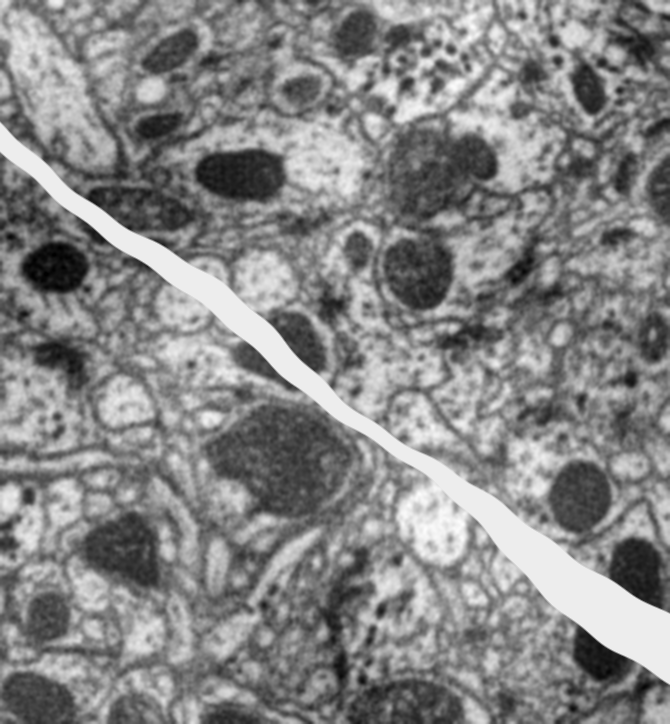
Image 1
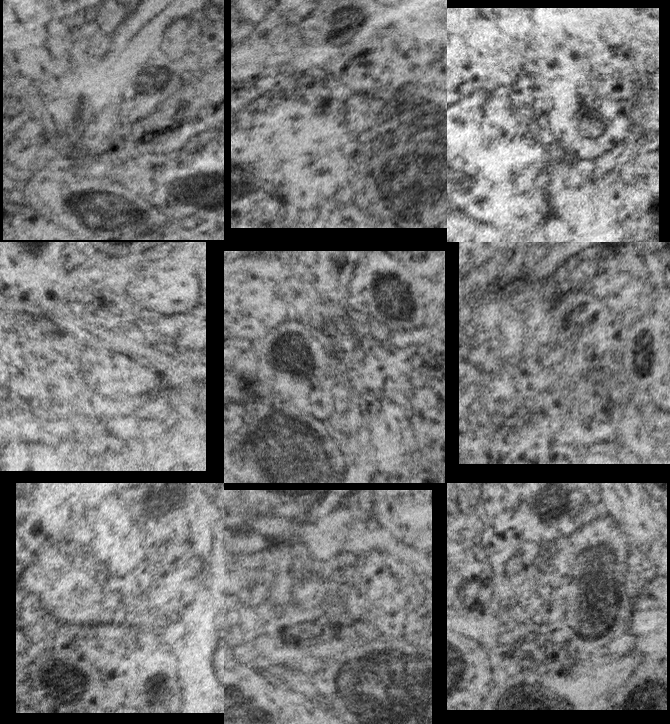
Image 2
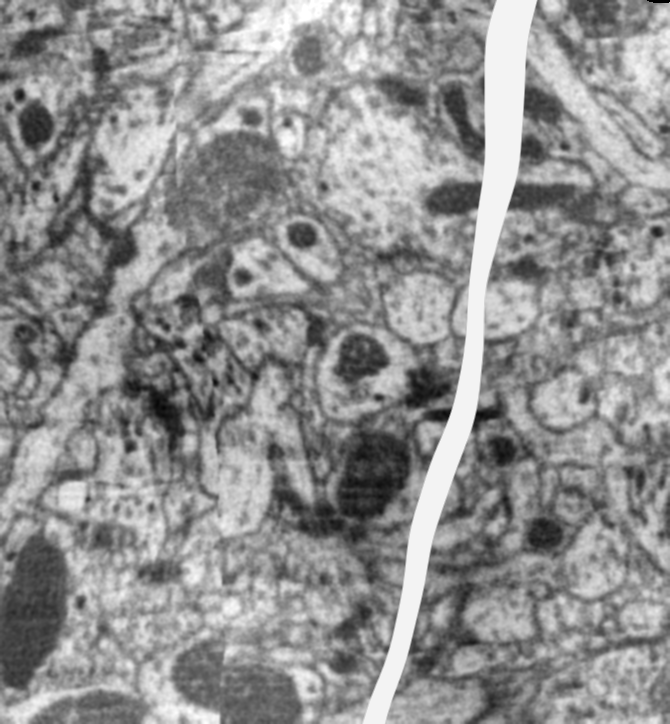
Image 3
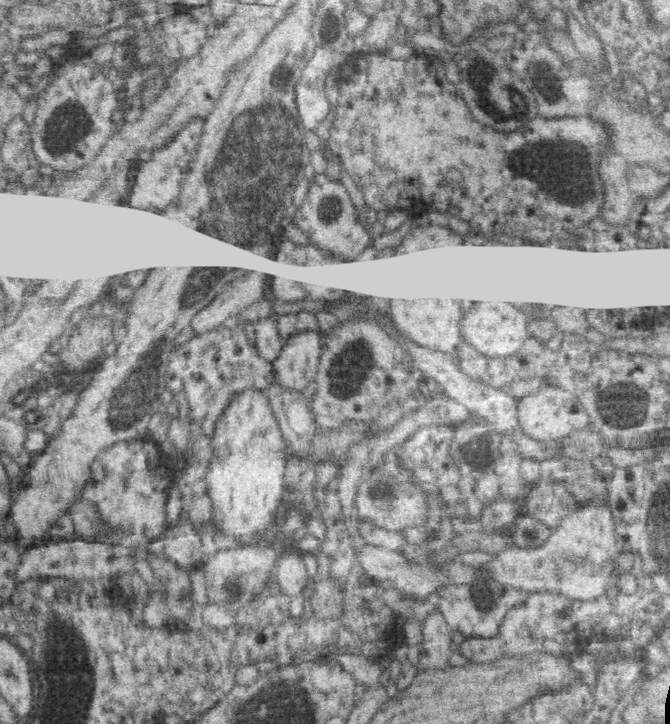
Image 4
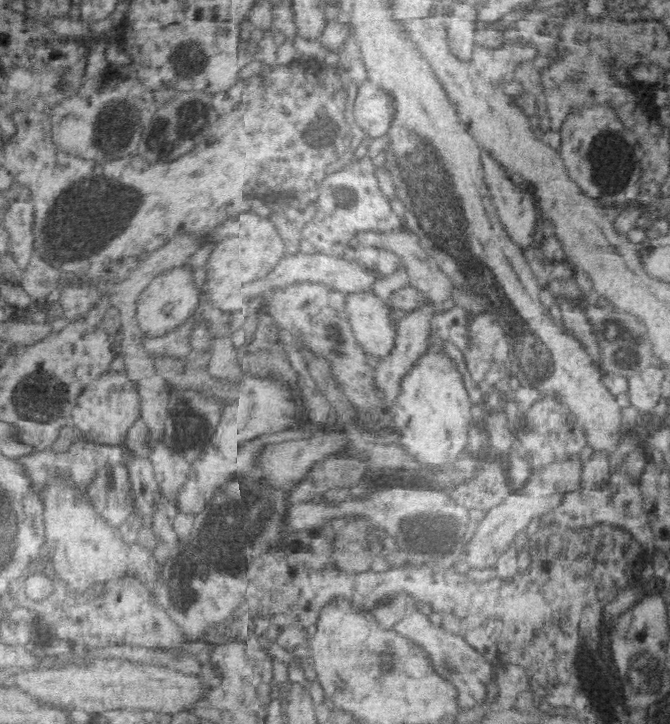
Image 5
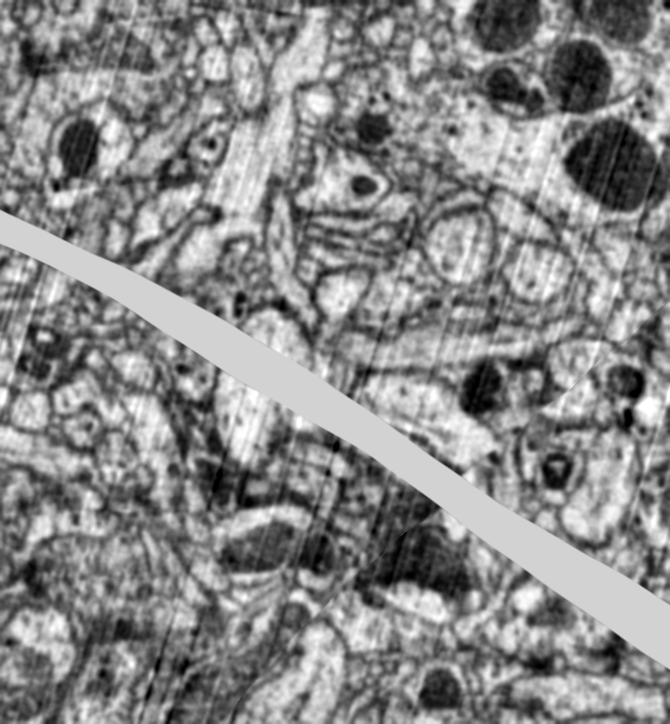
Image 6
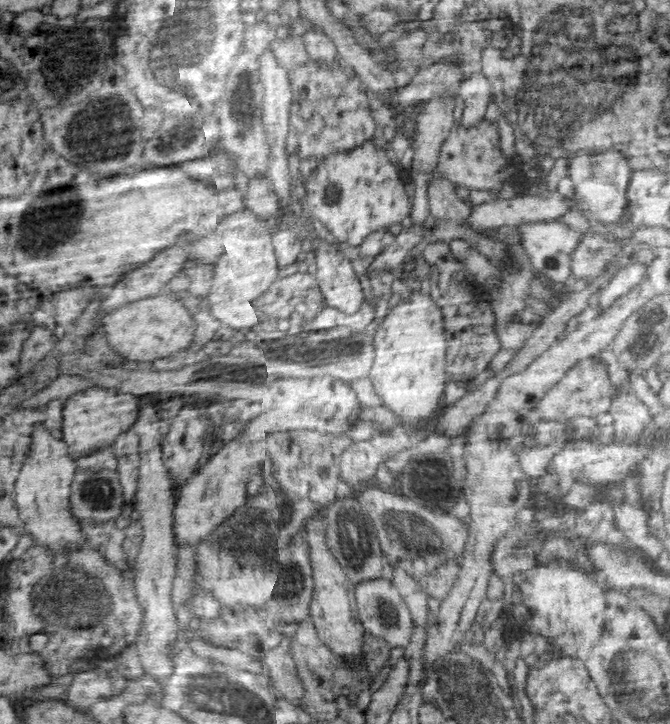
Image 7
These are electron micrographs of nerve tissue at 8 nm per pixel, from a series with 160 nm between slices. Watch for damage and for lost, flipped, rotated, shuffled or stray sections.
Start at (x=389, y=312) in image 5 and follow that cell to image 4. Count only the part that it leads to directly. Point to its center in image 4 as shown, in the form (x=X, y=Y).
(x=296, y=367)

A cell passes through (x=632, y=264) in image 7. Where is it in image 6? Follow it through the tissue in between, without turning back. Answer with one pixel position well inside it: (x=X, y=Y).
(x=15, y=271)

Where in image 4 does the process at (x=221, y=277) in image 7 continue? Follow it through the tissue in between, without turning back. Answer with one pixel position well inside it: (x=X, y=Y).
(x=424, y=308)

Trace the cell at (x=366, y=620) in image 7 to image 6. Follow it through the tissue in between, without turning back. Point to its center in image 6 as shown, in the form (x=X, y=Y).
(x=206, y=697)

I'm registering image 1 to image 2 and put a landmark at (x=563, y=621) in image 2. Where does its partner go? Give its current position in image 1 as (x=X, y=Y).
(x=563, y=667)

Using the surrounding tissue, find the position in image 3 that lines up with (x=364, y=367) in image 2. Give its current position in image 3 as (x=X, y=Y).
(x=275, y=347)

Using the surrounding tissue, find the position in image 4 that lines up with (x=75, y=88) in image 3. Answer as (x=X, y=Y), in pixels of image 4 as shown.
(x=112, y=77)

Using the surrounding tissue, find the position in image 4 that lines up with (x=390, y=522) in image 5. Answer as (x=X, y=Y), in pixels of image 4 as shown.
(x=284, y=564)

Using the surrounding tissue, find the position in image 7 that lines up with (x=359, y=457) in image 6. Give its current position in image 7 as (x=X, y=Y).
(x=305, y=429)

